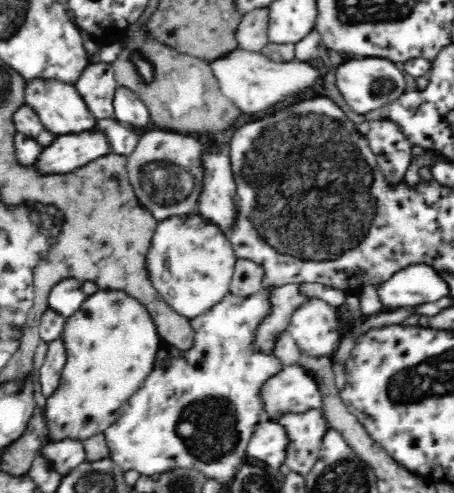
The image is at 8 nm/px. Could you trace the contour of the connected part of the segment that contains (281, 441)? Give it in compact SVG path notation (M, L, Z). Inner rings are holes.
M272 421L260 422L248 441L246 454L279 468L285 461L287 443L287 431L281 425Z

